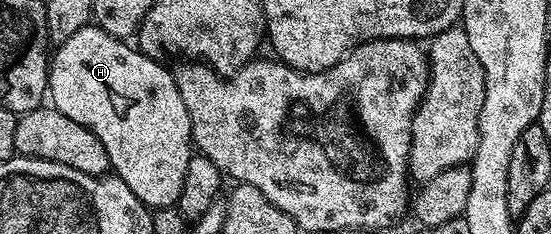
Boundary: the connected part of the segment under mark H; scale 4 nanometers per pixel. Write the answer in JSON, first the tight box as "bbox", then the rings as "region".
{"bbox":[48,23,192,211],"region":[[[91,23],[85,25],[80,31],[76,31],[76,35],[71,35],[70,38],[64,39],[64,43],[53,50],[50,59],[50,83],[48,86],[48,97],[53,108],[58,109],[60,115],[80,123],[80,127],[88,127],[88,131],[92,131],[92,135],[96,135],[96,139],[100,139],[100,143],[104,143],[104,151],[108,151],[111,170],[121,181],[128,183],[128,187],[132,190],[132,195],[136,195],[136,199],[140,199],[143,205],[154,211],[166,209],[169,205],[170,208],[177,206],[180,191],[184,188],[184,171],[188,171],[188,163],[192,156],[188,107],[184,103],[184,99],[180,99],[180,91],[174,82],[173,72],[169,68],[165,69],[161,65],[162,63],[161,60],[144,55],[141,49],[127,43],[123,38],[108,35],[108,31],[99,29],[97,24]]]}

